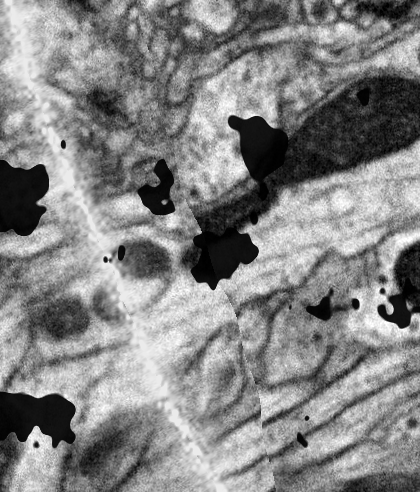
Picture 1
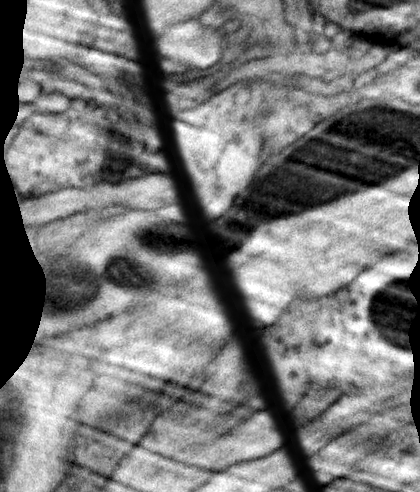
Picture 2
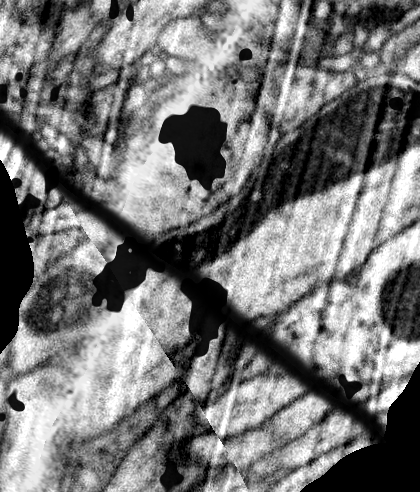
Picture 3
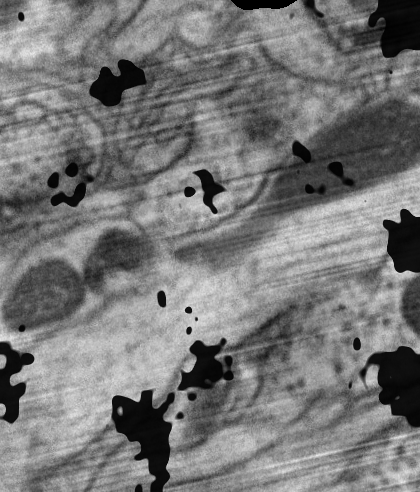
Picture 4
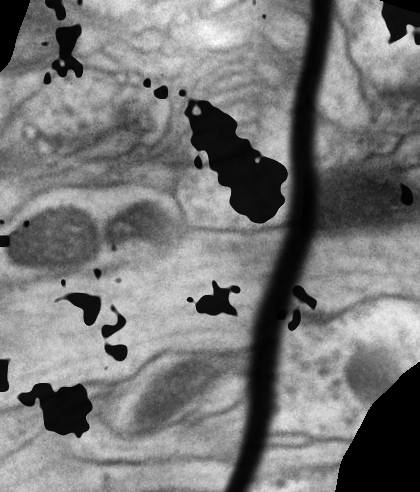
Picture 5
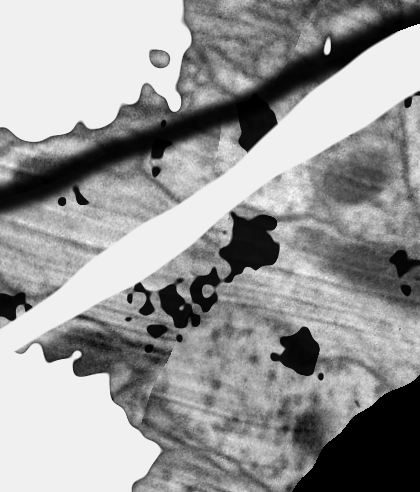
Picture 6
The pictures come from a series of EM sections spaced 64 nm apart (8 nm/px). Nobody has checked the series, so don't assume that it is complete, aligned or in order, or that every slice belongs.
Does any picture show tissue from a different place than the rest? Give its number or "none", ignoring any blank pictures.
none

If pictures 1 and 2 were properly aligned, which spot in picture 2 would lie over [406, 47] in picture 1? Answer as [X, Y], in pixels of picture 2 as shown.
[399, 77]

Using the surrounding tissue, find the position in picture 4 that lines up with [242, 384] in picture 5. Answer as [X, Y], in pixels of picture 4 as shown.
[252, 374]

